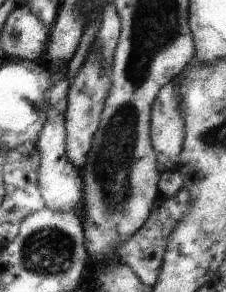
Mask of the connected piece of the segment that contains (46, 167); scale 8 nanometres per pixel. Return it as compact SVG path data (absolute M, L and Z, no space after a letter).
M65 78L52 87L52 110L50 120L43 128L43 133L35 142L42 152L42 164L40 164L39 183L42 190L42 198L46 202L46 208L55 211L70 212L76 210L82 200L86 200L86 182L82 170L75 165L69 157L69 130L67 127L68 92L70 92L70 80Z

